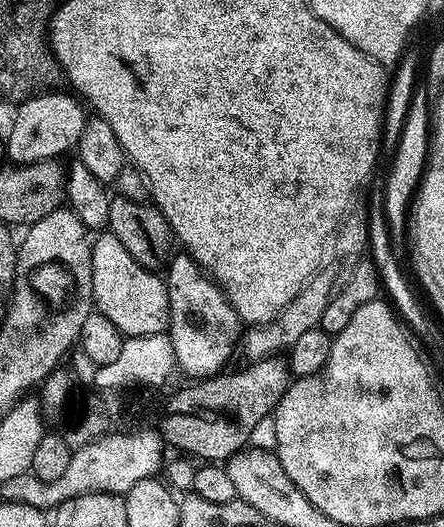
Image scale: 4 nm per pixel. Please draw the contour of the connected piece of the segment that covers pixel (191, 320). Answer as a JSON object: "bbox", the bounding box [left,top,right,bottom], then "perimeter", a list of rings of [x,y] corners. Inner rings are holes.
{"bbox":[163,253,242,378],"perimeter":[[[187,253],[173,256],[163,274],[168,286],[168,328],[179,372],[189,373],[189,378],[214,377],[238,349],[242,341],[242,322],[224,295],[224,290],[207,276],[200,264]]]}

